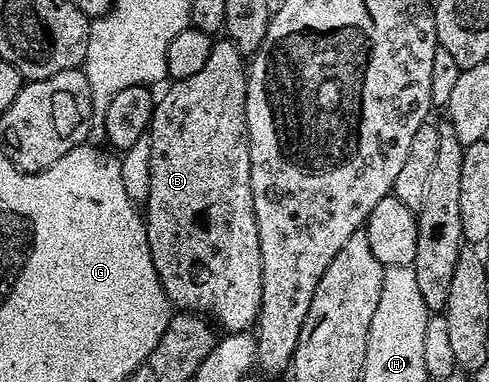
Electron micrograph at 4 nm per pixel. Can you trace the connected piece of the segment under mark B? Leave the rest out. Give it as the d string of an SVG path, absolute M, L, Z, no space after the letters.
M228 39L214 40L211 56L197 72L182 81L173 81L170 89L162 97L156 98L153 118L149 121L147 136L151 139L151 183L149 200L143 209L143 220L147 239L151 247L151 259L161 280L163 291L169 297L170 306L187 313L196 313L208 319L218 330L226 334L243 333L254 328L257 315L261 311L261 252L259 251L259 227L255 219L255 203L251 195L251 155L249 136L245 122L245 78L247 61Z

